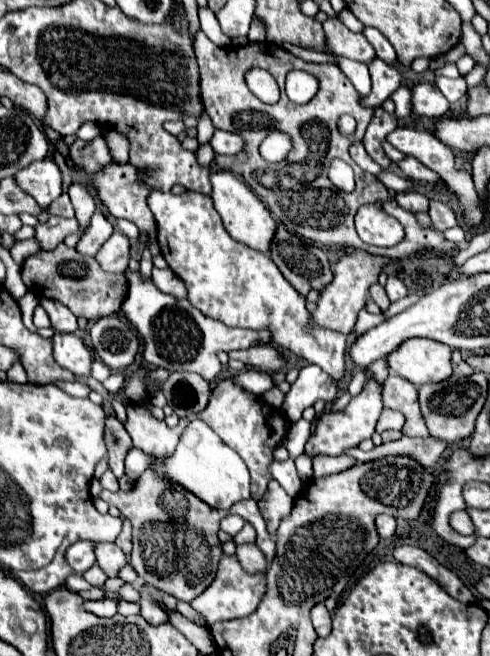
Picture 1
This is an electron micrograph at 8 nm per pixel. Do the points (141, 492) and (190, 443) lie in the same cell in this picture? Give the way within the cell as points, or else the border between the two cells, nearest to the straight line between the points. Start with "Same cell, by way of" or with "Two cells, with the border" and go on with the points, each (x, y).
Two cells, with the border (134, 481), (137, 481), (148, 469), (153, 469), (159, 476), (164, 477), (165, 480), (172, 481), (172, 483), (178, 484), (181, 488), (195, 495)

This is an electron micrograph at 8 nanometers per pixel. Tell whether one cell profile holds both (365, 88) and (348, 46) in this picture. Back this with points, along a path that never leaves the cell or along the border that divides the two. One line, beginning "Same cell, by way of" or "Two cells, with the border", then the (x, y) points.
Two cells, with the border (334, 55), (350, 58), (351, 60), (357, 61), (358, 63), (365, 63), (366, 65), (368, 65)

